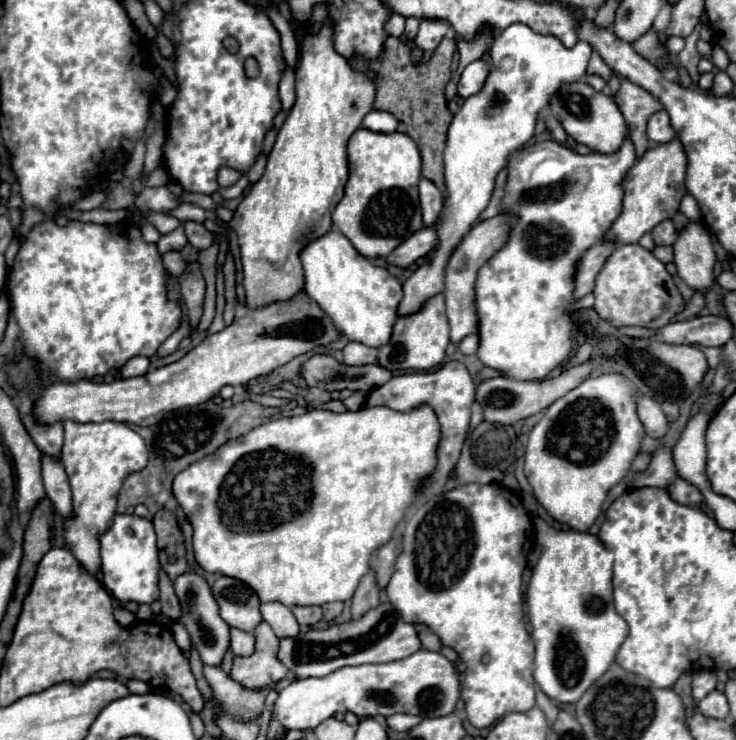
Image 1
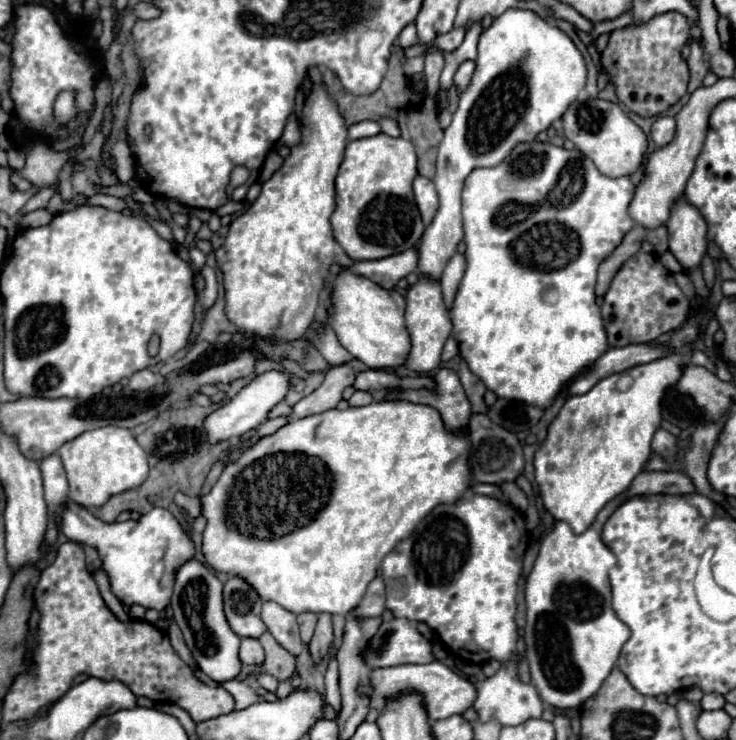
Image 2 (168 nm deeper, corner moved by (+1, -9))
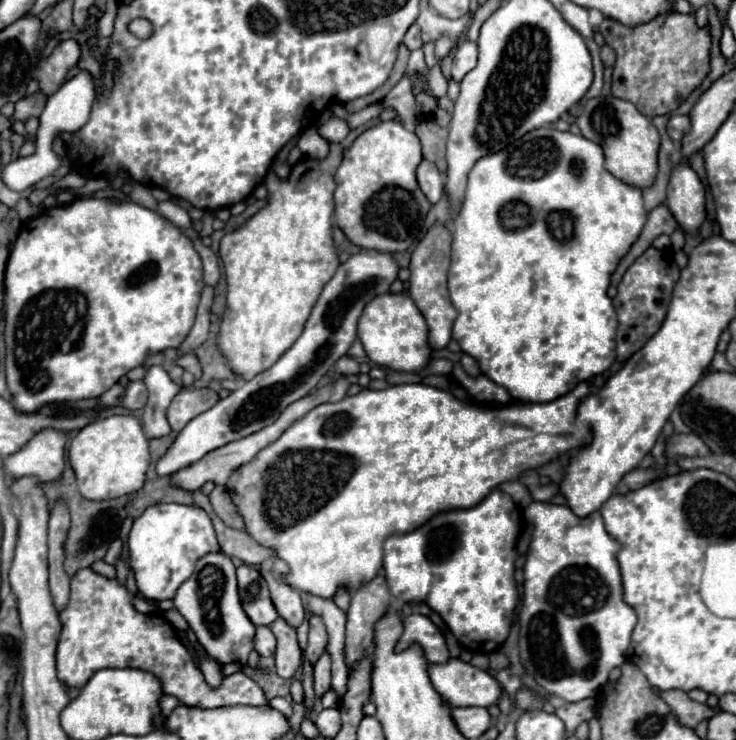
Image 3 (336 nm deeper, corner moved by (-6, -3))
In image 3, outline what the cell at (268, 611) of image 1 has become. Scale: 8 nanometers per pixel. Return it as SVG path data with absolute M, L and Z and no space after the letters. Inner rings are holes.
M266 578L266 582L268 582L272 602L274 602L280 618L284 618L290 626L298 628L304 620L304 604L302 604L300 592L276 578Z

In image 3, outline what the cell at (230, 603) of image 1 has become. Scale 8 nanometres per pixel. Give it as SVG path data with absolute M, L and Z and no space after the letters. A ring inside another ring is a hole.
M240 566L238 568L238 588L240 588L240 600L244 606L244 612L252 620L254 626L270 626L278 612L270 600L268 584L262 578L260 570L254 566Z

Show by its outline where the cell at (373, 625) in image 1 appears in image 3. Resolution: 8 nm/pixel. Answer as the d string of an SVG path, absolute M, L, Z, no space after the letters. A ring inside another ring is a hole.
M410 614L404 618L404 634L396 650L404 650L414 642L418 642L424 648L424 654L430 664L444 664L450 660L444 636L442 636L442 656L440 656L440 630L424 614Z

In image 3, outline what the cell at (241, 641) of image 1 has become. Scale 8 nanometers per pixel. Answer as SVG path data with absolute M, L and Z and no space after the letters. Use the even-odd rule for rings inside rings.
M258 626L256 628L254 648L258 650L260 656L272 656L276 652L276 638L274 638L274 634L268 626Z

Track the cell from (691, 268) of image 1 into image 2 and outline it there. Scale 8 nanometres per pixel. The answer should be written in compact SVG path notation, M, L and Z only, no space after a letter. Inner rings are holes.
M685 198L677 200L671 210L671 218L667 220L667 228L669 228L669 250L679 260L679 264L687 272L699 268L705 258L705 252L707 252L707 224L705 224L703 216L699 214L699 210L693 208L691 204L687 204Z

